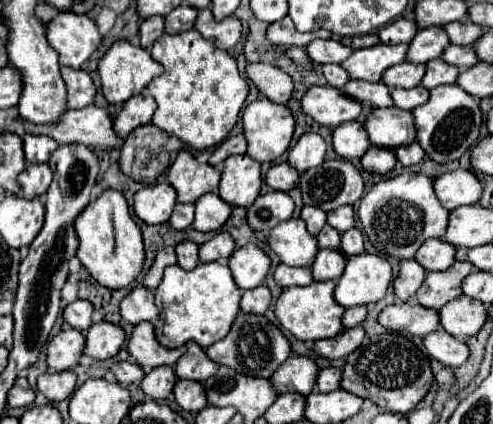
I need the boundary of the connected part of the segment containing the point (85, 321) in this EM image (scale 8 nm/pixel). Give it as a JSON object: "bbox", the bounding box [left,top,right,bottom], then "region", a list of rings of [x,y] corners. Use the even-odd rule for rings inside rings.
{"bbox":[64,301,94,333],"region":[[[74,301],[70,303],[66,309],[64,309],[64,321],[68,325],[72,325],[74,329],[86,333],[90,327],[92,327],[92,313],[94,313],[94,307],[90,301]]]}

